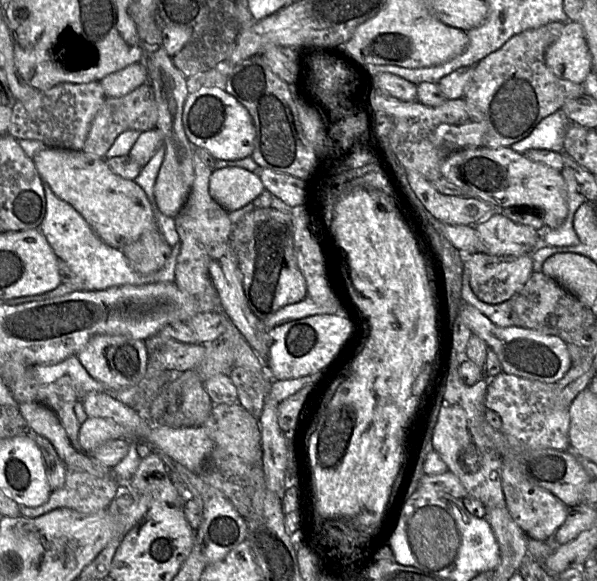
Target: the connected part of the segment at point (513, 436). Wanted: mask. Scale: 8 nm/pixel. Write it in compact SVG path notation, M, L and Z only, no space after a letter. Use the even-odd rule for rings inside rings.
M501 372L493 377L487 386L485 407L498 413L502 419L500 430L506 440L506 453L502 463L502 487L506 500L506 507L516 524L525 532L527 537L536 540L548 540L564 523L568 507L550 491L533 484L526 475L525 459L530 451L536 449L555 449L569 451L569 407L557 394L555 383L545 383L525 379L513 374Z

